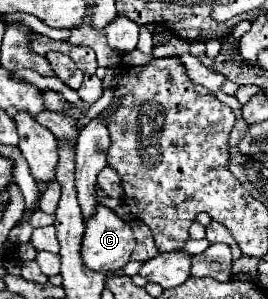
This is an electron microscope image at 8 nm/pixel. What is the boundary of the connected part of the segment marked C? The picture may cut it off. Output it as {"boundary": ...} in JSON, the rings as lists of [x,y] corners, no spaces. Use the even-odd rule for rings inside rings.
{"boundary":[[[97,206],[95,216],[85,226],[87,226],[87,230],[85,230],[83,248],[81,248],[81,256],[83,256],[85,266],[91,268],[91,270],[109,272],[109,274],[119,272],[129,262],[129,256],[135,248],[135,236],[133,236],[131,226],[125,220],[121,220],[107,206]]]}

